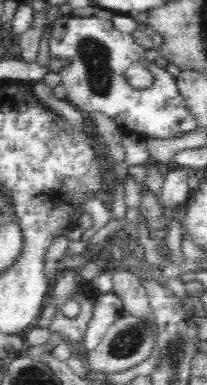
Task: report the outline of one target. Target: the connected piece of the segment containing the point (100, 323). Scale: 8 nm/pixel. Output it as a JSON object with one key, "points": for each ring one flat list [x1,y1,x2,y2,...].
{"points":[[113,291,103,293,97,297,94,303,93,317,85,335,85,350,93,353,101,341,105,338,107,331,119,320,124,312,122,301]]}

